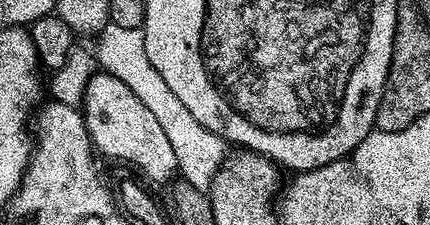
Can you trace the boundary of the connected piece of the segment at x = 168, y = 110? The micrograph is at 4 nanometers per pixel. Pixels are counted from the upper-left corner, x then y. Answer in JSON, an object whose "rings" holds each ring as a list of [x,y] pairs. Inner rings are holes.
{"rings":[[[110,22],[102,28],[96,38],[94,53],[97,65],[114,77],[119,78],[144,106],[156,115],[156,122],[168,137],[177,158],[178,172],[182,180],[190,176],[190,164],[194,164],[194,176],[202,176],[202,172],[210,172],[210,168],[219,169],[222,165],[227,143],[220,136],[212,134],[206,127],[196,121],[176,94],[168,88],[168,84],[160,78],[156,68],[148,62],[147,50],[144,49],[144,36],[139,28],[116,26]]]}

